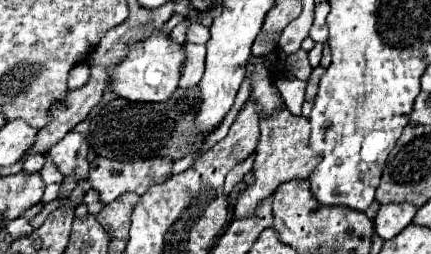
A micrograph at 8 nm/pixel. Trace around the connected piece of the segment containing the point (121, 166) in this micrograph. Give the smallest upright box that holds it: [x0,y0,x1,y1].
[88,157,174,205]

